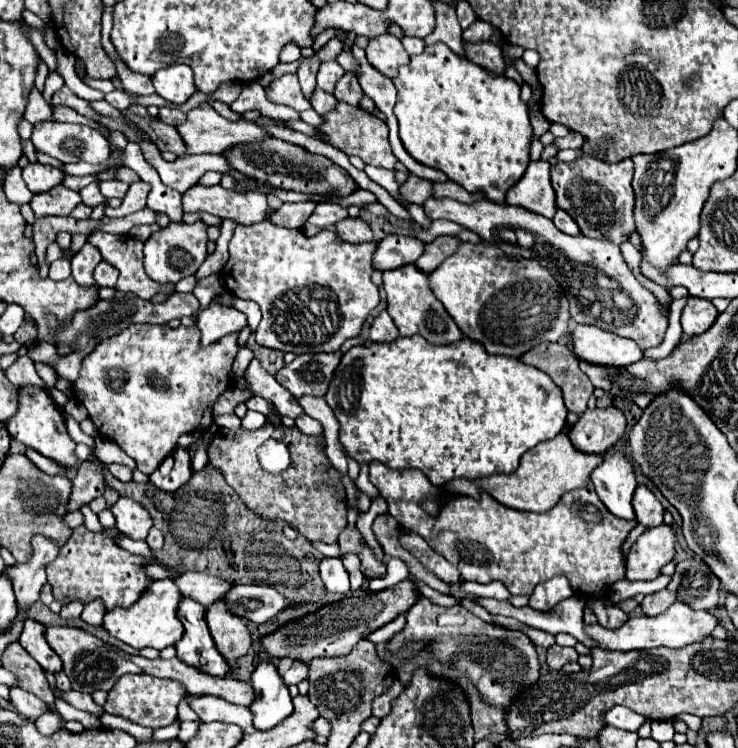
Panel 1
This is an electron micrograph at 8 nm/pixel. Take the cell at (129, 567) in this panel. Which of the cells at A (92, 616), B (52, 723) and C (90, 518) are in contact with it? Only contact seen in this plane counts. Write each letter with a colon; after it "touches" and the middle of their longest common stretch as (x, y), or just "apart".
A: touches (101, 599)
B: apart
C: touches (91, 530)

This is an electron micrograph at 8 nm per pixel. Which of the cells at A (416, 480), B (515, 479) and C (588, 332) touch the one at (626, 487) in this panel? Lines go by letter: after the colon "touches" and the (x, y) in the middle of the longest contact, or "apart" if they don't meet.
A: touches (607, 507)
B: touches (595, 468)
C: apart

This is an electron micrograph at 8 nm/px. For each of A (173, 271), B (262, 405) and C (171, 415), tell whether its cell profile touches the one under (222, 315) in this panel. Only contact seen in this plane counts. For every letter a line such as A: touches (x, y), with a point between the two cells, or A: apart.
A: apart
B: apart
C: touches (214, 341)

